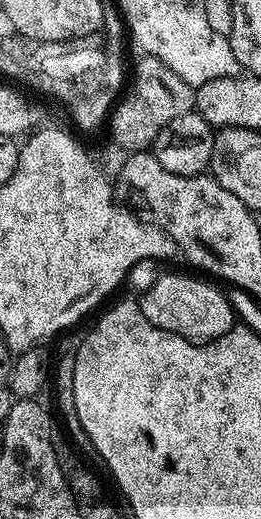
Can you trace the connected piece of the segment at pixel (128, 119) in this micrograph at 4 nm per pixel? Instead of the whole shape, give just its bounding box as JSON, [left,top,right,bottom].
[109,55,195,151]

